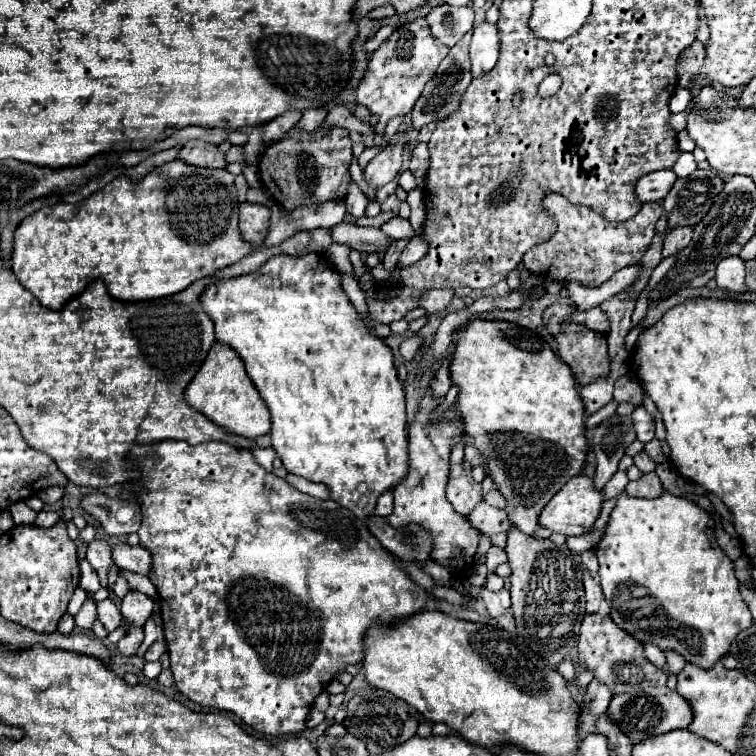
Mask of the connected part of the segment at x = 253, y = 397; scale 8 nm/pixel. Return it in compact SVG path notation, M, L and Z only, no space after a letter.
M215 342L211 346L205 362L201 364L199 372L195 374L195 378L191 380L191 384L185 390L185 400L187 400L187 404L191 404L191 408L199 410L215 424L219 424L239 436L257 438L271 430L269 408L261 400L257 388L251 384L245 368L243 368L241 356L223 342Z

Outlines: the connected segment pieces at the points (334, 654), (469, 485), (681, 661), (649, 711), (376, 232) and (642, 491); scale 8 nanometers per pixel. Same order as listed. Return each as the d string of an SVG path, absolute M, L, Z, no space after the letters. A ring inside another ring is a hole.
M159 442L149 446L133 446L129 458L139 464L141 478L133 480L143 490L137 496L143 510L143 524L139 528L141 546L151 552L151 582L161 598L161 620L165 630L167 652L171 658L171 672L175 686L189 700L219 710L237 714L247 726L261 734L297 734L305 730L305 718L313 708L313 700L327 688L333 676L347 664L361 666L365 658L365 636L373 624L389 626L397 620L405 620L425 608L431 590L417 586L409 574L397 566L395 558L379 544L379 540L367 530L365 522L359 520L351 510L335 504L333 500L319 500L299 492L285 480L269 474L247 450L239 450L225 442L203 442L191 446L187 442Z
M455 446L451 452L451 474L447 484L447 500L461 516L469 516L475 504L483 500L481 484L473 480L471 466L465 462L463 446Z
M665 652L665 656L667 656L667 672L669 674L679 674L685 666L685 658L679 656L677 652Z
M667 686L647 688L645 694L639 694L639 696L637 694L617 694L617 696L613 696L613 700L607 708L607 714L635 742L641 742L649 736L665 734L665 732L671 732L671 730L681 730L681 728L687 728L691 724L691 706L689 706L689 702L677 690L669 690Z
M339 222L337 226L333 226L331 238L333 242L345 244L351 250L359 252L377 252L381 242L385 242L387 246L391 244L391 238L387 238L381 228L361 228L357 224L347 224L347 222Z
M655 472L643 474L639 480L629 482L629 484L625 486L625 494L633 496L633 498L659 498L663 492L665 492L665 490L663 490L661 480L657 478Z

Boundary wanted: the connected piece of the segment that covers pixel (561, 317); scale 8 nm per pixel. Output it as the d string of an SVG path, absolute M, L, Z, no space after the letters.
M557 302L549 308L545 308L543 312L543 324L547 328L547 332L557 340L557 350L559 350L559 356L571 366L573 374L575 374L575 380L581 384L581 386L587 386L591 384L595 378L605 378L609 374L609 364L611 364L611 358L609 358L609 352L607 352L607 338L605 334L599 334L595 330L589 330L587 326L583 324L577 324L577 322L571 322L571 316L575 314L577 310L567 304L567 302Z

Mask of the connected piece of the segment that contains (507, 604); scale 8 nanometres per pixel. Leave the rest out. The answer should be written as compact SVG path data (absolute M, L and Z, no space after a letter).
M473 588L471 592L475 592L479 600L485 602L487 606L487 612L491 616L501 616L503 612L507 612L511 608L511 600L509 600L509 590L499 590L499 592L490 592L485 590L485 588Z

